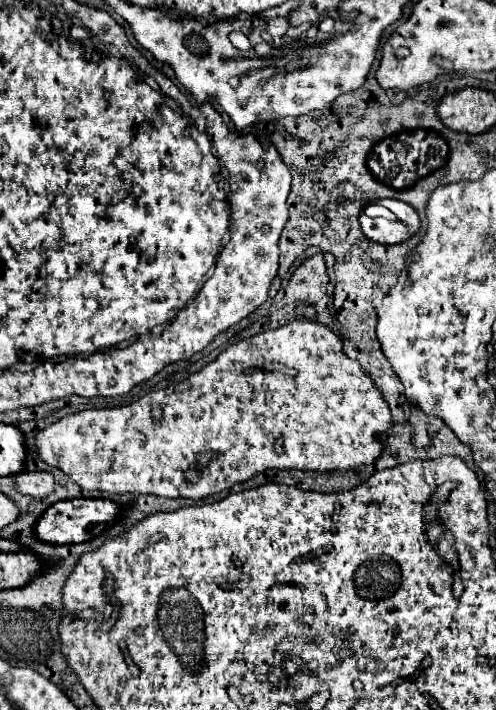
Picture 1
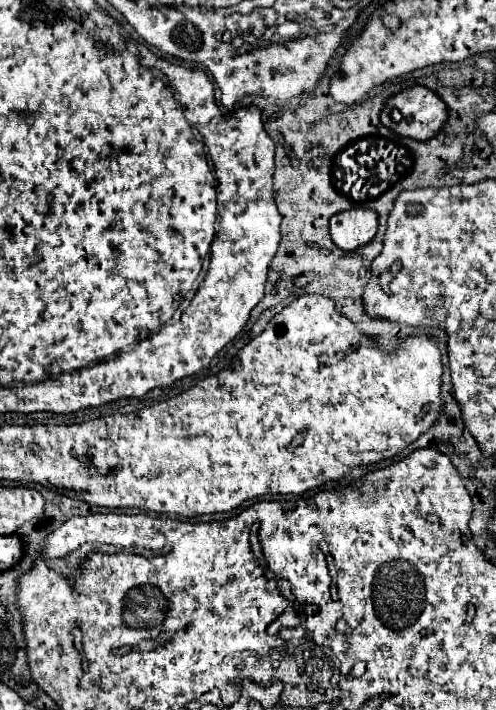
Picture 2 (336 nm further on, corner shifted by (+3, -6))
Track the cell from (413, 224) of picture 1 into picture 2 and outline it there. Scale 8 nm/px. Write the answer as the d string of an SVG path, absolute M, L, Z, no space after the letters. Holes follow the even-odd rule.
M353 207L331 217L331 239L343 251L355 251L373 241L379 215L367 207Z

